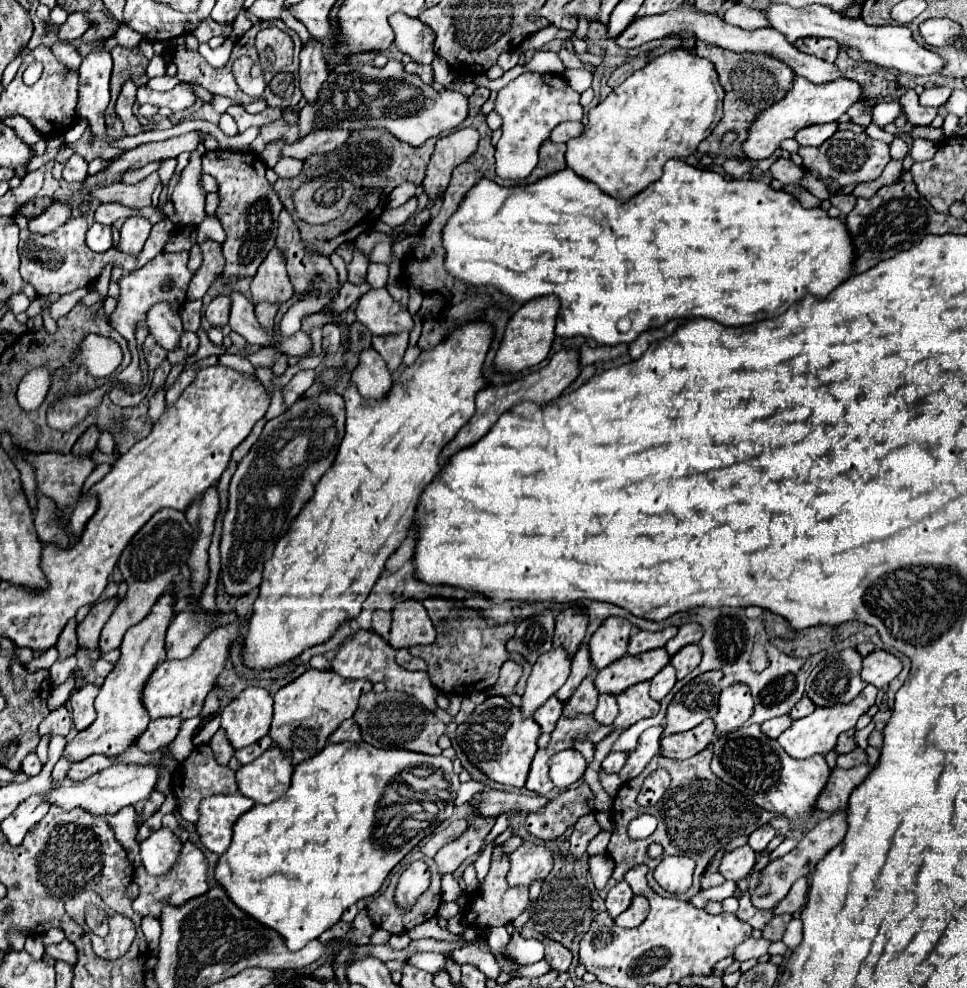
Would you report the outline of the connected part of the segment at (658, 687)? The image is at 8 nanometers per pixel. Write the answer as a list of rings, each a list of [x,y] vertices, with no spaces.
[[[668,664],[668,666],[664,666],[664,668],[650,680],[650,696],[660,702],[660,700],[674,688],[674,684],[676,684],[676,672],[674,672],[674,668]]]

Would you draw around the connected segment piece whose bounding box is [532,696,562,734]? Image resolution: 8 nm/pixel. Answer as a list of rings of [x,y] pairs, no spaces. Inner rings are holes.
[[[552,696],[532,714],[532,718],[540,724],[542,732],[552,732],[554,730],[554,724],[558,722],[558,718],[562,716],[562,702],[560,700],[552,700]]]

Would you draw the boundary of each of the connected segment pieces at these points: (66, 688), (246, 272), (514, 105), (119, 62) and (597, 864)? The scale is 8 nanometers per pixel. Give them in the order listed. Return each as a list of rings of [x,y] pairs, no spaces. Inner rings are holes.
[[[68,678],[64,684],[60,684],[58,688],[54,688],[52,694],[50,694],[50,698],[48,698],[50,710],[56,710],[56,708],[64,706],[66,700],[68,700],[68,696],[70,696],[70,692],[74,690],[74,686],[76,686],[76,680],[74,678]]]
[[[214,150],[202,156],[202,172],[210,174],[218,182],[220,208],[216,214],[222,220],[222,226],[228,234],[222,244],[226,268],[226,280],[236,280],[240,276],[254,276],[266,254],[274,248],[278,214],[284,208],[272,184],[266,180],[266,166],[254,152],[232,152],[232,150]]]
[[[524,72],[508,82],[494,100],[494,110],[502,116],[502,138],[496,144],[496,174],[500,178],[526,178],[538,164],[538,148],[550,132],[566,120],[582,120],[580,94],[558,74]]]
[[[116,46],[112,50],[112,58],[114,58],[114,70],[112,70],[112,82],[110,82],[110,104],[106,108],[106,124],[110,126],[114,120],[116,120],[116,114],[114,114],[114,104],[116,104],[116,98],[122,90],[122,84],[132,78],[136,82],[136,86],[142,86],[146,84],[146,66],[148,66],[148,60],[140,54],[138,48],[134,48],[132,52],[122,48],[122,46]]]
[[[596,854],[596,856],[590,856],[588,868],[590,868],[590,874],[592,874],[596,890],[598,892],[604,890],[606,882],[610,880],[610,876],[614,872],[614,860],[610,860],[608,854]]]

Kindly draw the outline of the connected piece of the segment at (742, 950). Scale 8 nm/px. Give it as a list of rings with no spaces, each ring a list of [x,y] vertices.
[[[748,938],[746,942],[742,942],[736,950],[734,950],[734,958],[738,960],[738,962],[742,962],[742,960],[750,960],[750,958],[760,958],[760,956],[764,956],[764,954],[768,954],[768,948],[770,948],[770,940],[766,940],[766,938]]]

